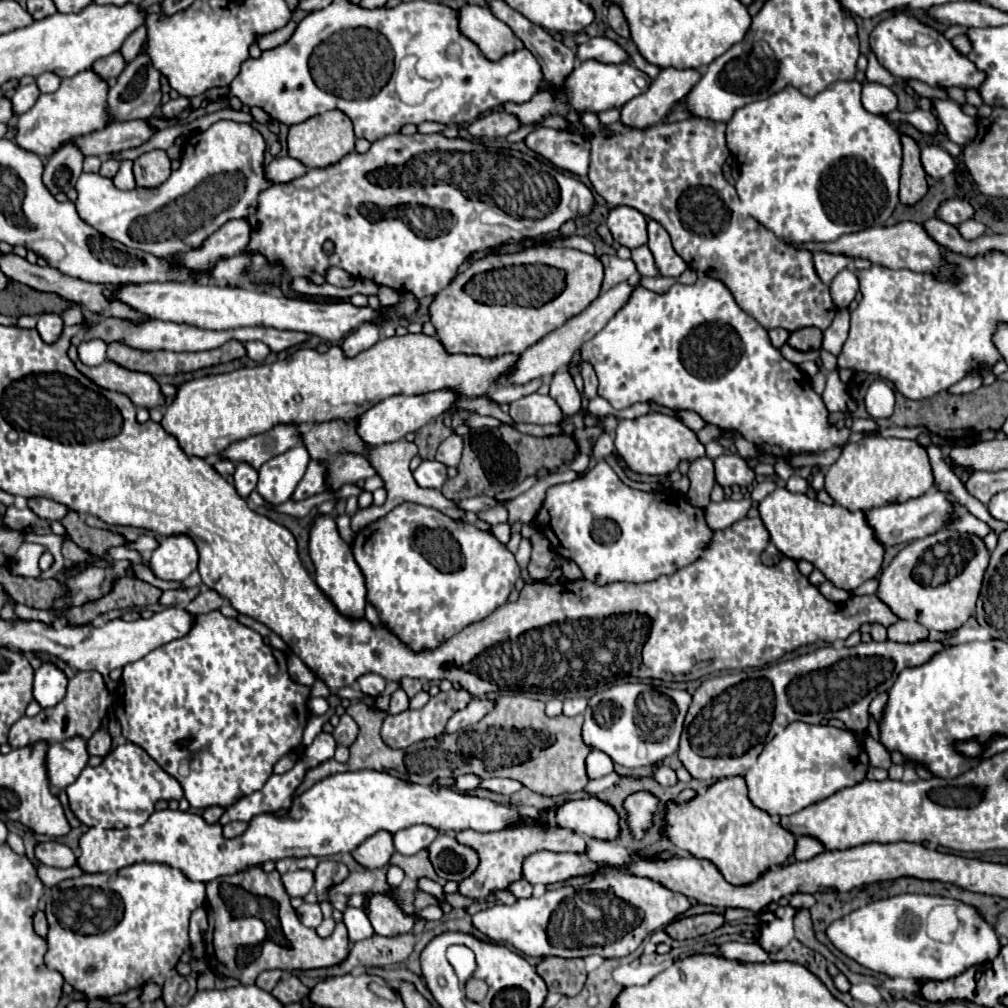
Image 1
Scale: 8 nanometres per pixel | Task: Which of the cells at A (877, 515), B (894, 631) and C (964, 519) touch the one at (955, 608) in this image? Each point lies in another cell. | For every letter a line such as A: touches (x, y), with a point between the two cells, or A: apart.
A: touches (929, 534)
B: touches (917, 621)
C: touches (968, 532)

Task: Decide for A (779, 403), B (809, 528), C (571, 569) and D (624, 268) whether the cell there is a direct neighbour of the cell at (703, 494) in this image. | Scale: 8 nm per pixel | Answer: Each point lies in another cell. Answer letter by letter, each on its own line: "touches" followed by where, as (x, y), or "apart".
A: apart
B: apart
C: apart
D: apart

